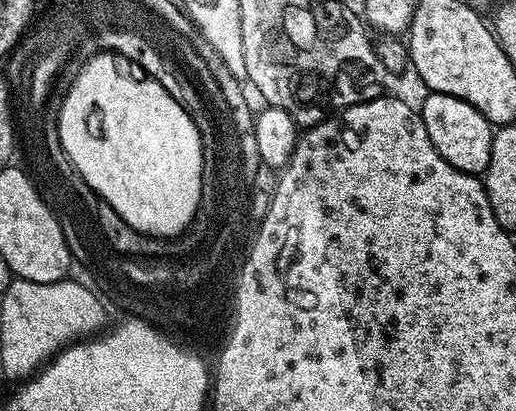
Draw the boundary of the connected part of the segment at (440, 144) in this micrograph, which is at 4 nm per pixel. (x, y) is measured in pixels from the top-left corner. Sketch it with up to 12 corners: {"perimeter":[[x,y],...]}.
{"perimeter":[[454,95],[418,105],[450,167],[483,175],[494,126]]}

